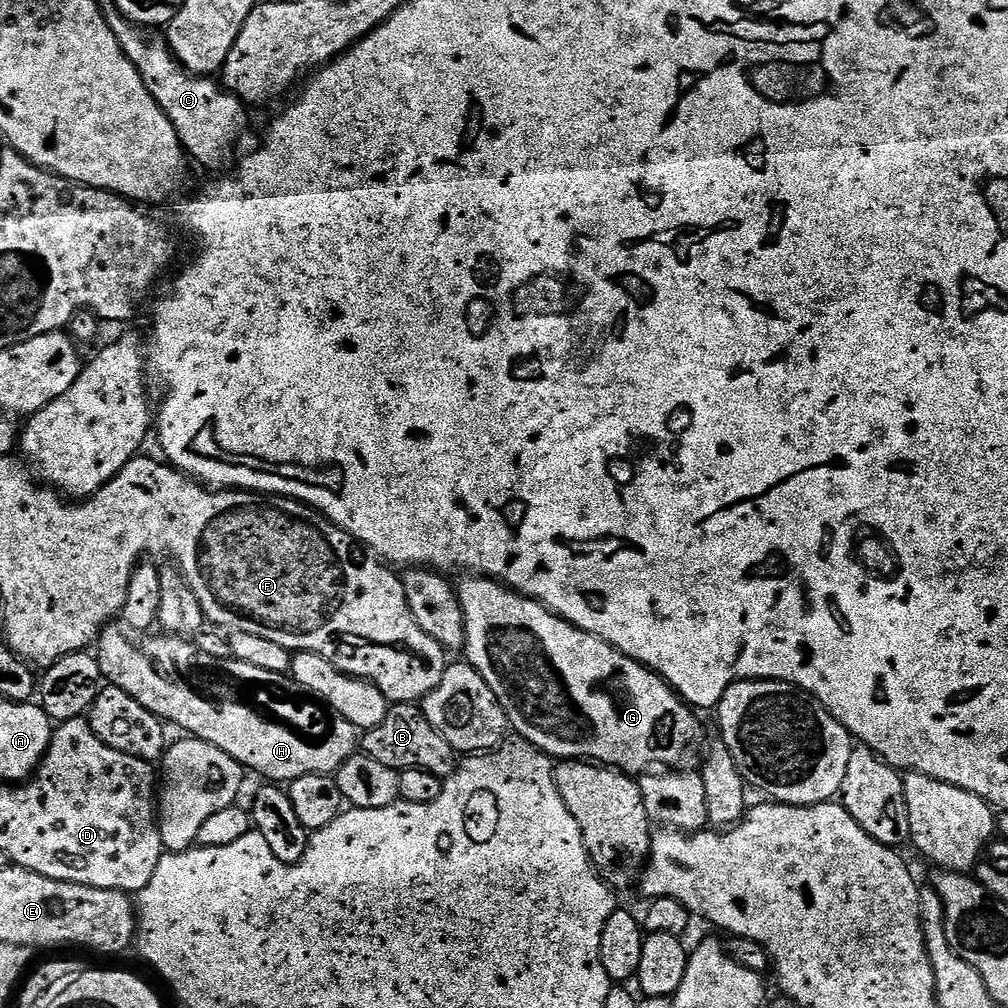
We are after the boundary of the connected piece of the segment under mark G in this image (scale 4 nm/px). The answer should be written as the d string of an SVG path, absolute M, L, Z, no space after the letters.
M472 574L458 584L458 593L461 600L461 607L464 610L465 640L467 663L482 674L486 686L494 690L494 694L500 700L502 710L508 715L508 723L511 731L519 739L526 740L542 752L547 752L553 758L579 758L582 761L595 762L598 765L605 765L611 769L619 770L627 774L644 774L649 771L651 764L659 760L665 760L665 765L672 766L676 759L691 746L699 734L700 728L696 725L697 713L687 703L681 701L675 688L670 687L665 680L650 669L639 664L637 660L631 660L626 654L622 654L614 646L610 646L602 638L574 626L568 620L551 612L546 605L538 600L531 600L528 596L521 596L519 592L512 591L501 581L493 580L479 574Z

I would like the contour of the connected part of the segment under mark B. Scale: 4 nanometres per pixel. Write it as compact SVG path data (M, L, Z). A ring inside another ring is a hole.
M392 704L389 707L386 718L382 718L382 722L378 722L378 726L367 729L363 733L362 752L363 755L382 762L382 766L390 766L397 770L421 768L422 770L430 770L433 774L441 778L451 776L455 772L458 763L456 749L450 746L450 742L446 742L446 738L439 730L434 726L430 726L430 722L424 716L423 707L417 706L416 704Z

